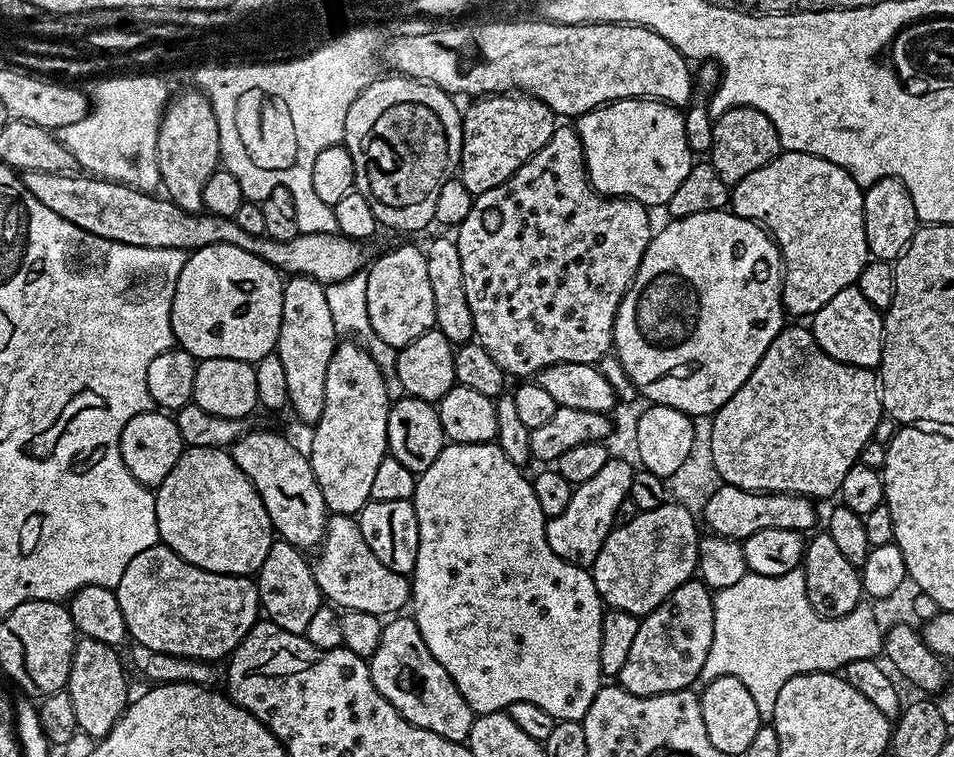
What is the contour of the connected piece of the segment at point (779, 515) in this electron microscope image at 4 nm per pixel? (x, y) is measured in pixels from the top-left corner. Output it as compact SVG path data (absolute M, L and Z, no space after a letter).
M723 483L706 502L702 520L708 523L709 533L728 536L731 540L742 542L750 534L758 534L758 530L794 530L801 534L811 533L817 527L815 507L817 508L817 505L807 496L785 492L751 492L733 484Z

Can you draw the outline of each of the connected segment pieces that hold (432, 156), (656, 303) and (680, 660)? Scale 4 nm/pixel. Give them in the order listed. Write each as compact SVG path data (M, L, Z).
M399 74L387 75L384 77L381 75L379 78L373 79L371 84L367 84L362 90L362 94L358 94L358 98L354 98L350 110L346 110L346 130L344 131L342 143L352 155L352 165L356 171L354 181L355 191L364 195L366 202L370 202L370 210L374 210L374 218L377 225L384 227L385 224L386 227L393 228L396 232L420 232L428 223L431 225L435 221L434 202L438 202L438 190L442 190L442 186L446 186L446 182L457 175L460 167L462 112L459 107L456 109L455 102L457 103L457 101L438 86L427 84L425 80L414 80L411 76L402 76Z
M730 210L690 214L669 219L667 222L669 224L661 232L659 229L653 235L650 246L646 246L646 254L642 254L642 262L618 306L614 334L612 335L614 356L620 359L620 364L624 367L629 382L636 387L635 391L650 400L653 405L661 404L673 407L674 410L682 411L688 417L712 416L739 390L742 382L746 382L746 378L750 378L754 366L758 366L762 354L766 354L766 346L770 346L770 342L774 342L774 338L780 333L780 329L785 327L786 313L780 297L782 287L780 248L776 245L775 240L768 235L763 224L736 216Z
M688 580L678 590L667 597L639 624L637 637L630 646L626 665L622 666L618 677L620 687L635 696L657 696L660 693L677 692L691 687L700 677L702 665L713 642L713 593L705 587L702 580Z

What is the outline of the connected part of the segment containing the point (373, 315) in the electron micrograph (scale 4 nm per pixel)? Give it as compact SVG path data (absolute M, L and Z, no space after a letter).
M404 244L401 248L392 248L385 256L380 256L367 269L366 314L370 314L370 326L382 342L394 346L397 350L405 348L414 338L433 331L436 327L434 318L434 290L430 290L430 273L426 270L425 249Z

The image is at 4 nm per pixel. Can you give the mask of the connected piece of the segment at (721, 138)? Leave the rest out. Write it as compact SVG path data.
M733 107L712 121L712 151L710 163L718 170L718 178L729 186L736 184L746 174L766 166L782 149L778 130L774 130L774 122L762 114L762 110Z

